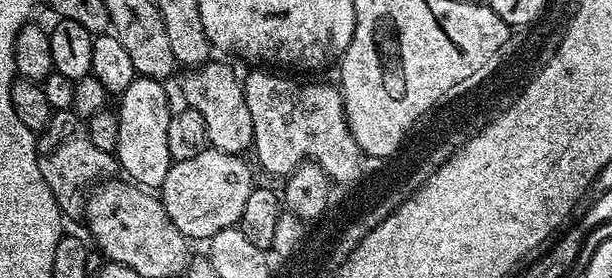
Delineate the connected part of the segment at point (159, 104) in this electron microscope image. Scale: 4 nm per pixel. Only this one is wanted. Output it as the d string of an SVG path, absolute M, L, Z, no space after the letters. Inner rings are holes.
M136 76L133 83L118 98L119 148L117 165L124 169L134 184L148 191L162 186L165 175L171 170L173 160L169 151L169 123L173 106L167 98L166 84L162 80Z

